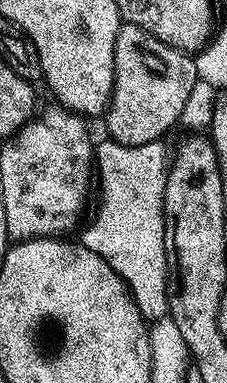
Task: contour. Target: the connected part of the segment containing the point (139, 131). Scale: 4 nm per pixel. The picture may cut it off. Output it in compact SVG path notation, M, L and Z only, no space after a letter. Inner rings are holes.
M123 23L117 31L113 63L115 82L111 91L111 103L105 114L106 136L122 145L144 145L166 138L166 133L181 121L185 99L189 99L189 91L193 91L195 86L197 78L194 60L181 50L161 43L161 39L149 35L141 27Z

